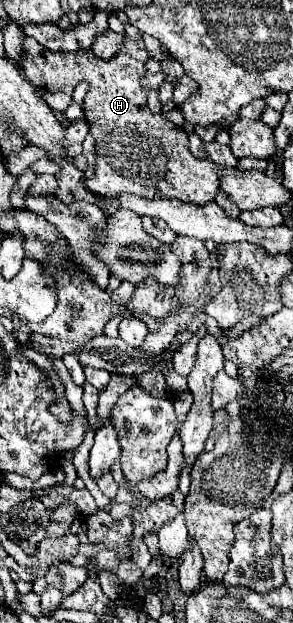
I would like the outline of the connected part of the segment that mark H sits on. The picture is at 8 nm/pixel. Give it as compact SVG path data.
M124 25L124 51L120 55L114 55L112 59L96 59L92 51L64 51L54 53L44 47L40 47L34 39L24 39L24 57L20 59L20 69L24 71L26 79L36 85L36 89L48 89L48 91L64 91L72 93L74 87L84 79L90 81L90 91L84 97L84 117L90 123L90 133L96 139L96 171L92 179L86 179L86 187L102 197L116 199L116 195L130 193L144 199L178 199L184 203L196 203L204 205L208 201L214 201L218 193L218 171L220 167L212 163L210 159L198 159L188 149L188 135L182 127L176 127L174 123L162 119L162 115L156 115L146 105L146 91L140 85L140 79L146 75L144 63L146 63L146 47L140 39L140 31L132 25Z

